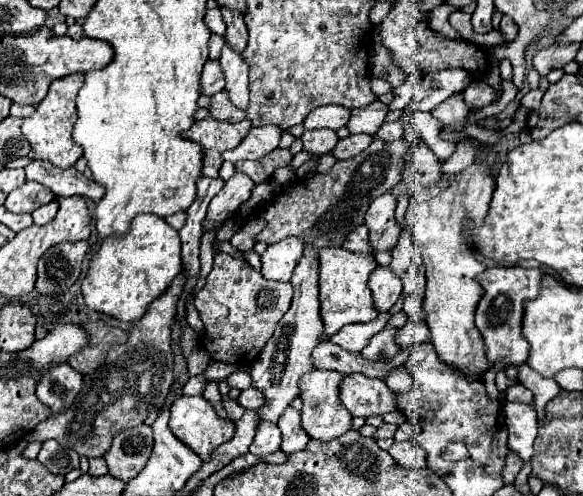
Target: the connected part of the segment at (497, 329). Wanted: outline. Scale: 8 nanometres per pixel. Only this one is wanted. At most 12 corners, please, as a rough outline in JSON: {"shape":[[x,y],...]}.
{"shape":[[486,268],[476,326],[486,356],[524,364],[524,302],[542,288],[540,270]]}

